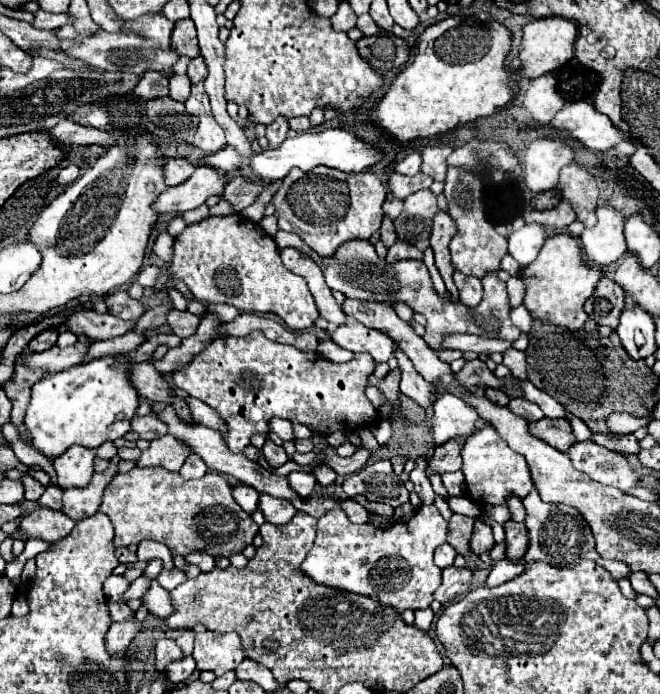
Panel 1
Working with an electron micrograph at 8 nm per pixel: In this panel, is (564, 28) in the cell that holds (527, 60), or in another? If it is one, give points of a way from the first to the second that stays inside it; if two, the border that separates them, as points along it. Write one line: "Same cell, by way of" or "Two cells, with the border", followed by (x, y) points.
Same cell, by way of (544, 43)

